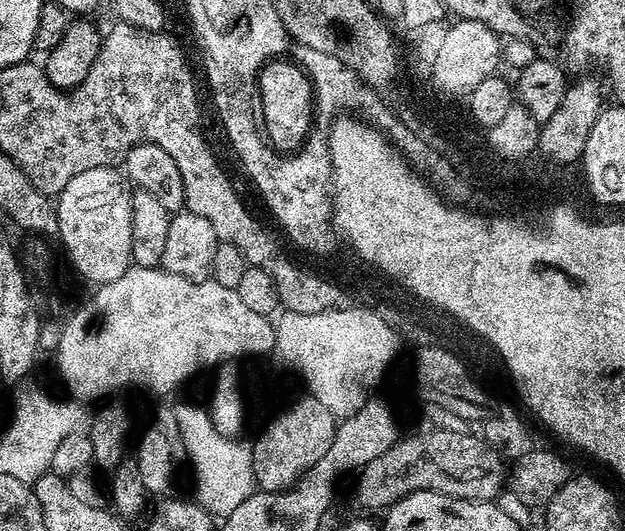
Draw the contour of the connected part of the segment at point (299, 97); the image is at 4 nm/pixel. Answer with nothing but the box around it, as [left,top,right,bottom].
[258,59,314,153]

